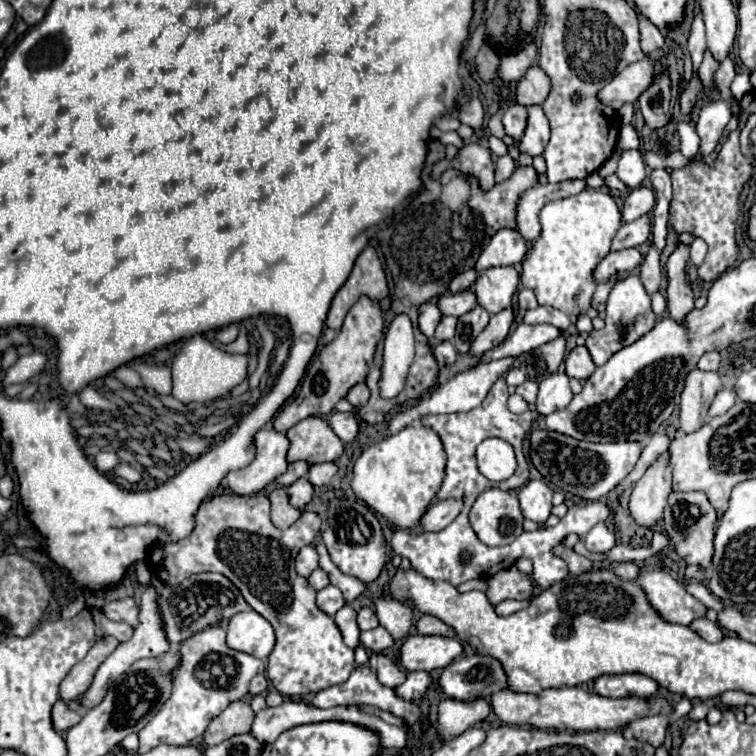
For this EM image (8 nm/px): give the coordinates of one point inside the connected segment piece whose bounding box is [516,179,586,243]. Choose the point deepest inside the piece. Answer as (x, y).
(531, 203)

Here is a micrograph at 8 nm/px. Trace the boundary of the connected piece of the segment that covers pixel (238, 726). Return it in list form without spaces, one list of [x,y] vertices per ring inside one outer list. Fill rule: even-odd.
[[[236,701],[230,703],[208,727],[202,745],[210,747],[210,745],[218,745],[234,735],[240,733],[250,733],[252,729],[252,721],[254,721],[256,713],[252,711],[248,701]]]

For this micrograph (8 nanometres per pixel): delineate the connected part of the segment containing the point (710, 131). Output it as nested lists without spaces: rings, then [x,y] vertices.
[[[708,101],[702,109],[700,109],[700,117],[696,123],[696,131],[700,135],[700,151],[694,159],[702,159],[708,157],[710,153],[714,153],[720,137],[724,135],[724,129],[728,125],[728,121],[732,119],[732,111],[730,111],[730,103],[726,101]]]

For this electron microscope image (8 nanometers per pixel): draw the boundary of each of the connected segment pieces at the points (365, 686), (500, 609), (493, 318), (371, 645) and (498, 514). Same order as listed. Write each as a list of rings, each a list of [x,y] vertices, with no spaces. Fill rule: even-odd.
[[[368,665],[356,667],[356,669],[352,671],[352,675],[348,677],[348,681],[344,681],[344,683],[340,683],[340,685],[334,685],[334,687],[328,687],[328,689],[324,689],[324,691],[318,691],[318,693],[314,695],[314,699],[312,699],[312,705],[322,707],[322,709],[336,707],[336,705],[372,705],[372,707],[378,707],[378,709],[382,709],[382,711],[390,711],[392,715],[404,719],[404,721],[408,723],[408,727],[410,727],[410,735],[416,735],[416,733],[420,733],[420,731],[424,729],[420,707],[418,707],[414,701],[402,699],[392,687],[384,687],[384,685],[378,681],[376,673],[374,673]]]
[[[534,597],[524,599],[524,601],[502,601],[502,603],[498,603],[494,609],[496,609],[498,615],[512,615],[512,613],[516,613],[516,611],[520,611],[520,609],[526,609],[526,607],[532,603],[532,599],[534,599]]]
[[[512,307],[490,315],[488,327],[476,337],[476,343],[472,343],[470,353],[472,355],[482,355],[482,353],[490,351],[492,347],[498,347],[508,337],[512,323],[514,323],[514,309]]]
[[[376,627],[376,629],[370,629],[370,631],[362,631],[360,641],[362,641],[362,645],[366,649],[376,651],[376,653],[380,653],[380,651],[384,651],[384,649],[388,649],[388,647],[394,645],[392,635],[384,627]]]
[[[488,489],[470,511],[470,525],[478,539],[486,545],[508,545],[522,533],[519,495],[514,491]]]

